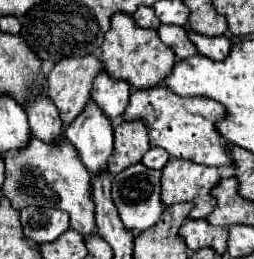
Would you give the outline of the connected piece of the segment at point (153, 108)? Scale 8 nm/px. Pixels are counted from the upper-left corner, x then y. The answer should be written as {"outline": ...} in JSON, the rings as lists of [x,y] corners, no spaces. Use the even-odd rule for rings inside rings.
{"outline":[[[166,86],[154,90],[136,90],[130,96],[124,120],[142,120],[148,128],[150,146],[164,148],[170,156],[188,158],[206,166],[234,166],[230,152],[216,130],[216,124],[226,118],[226,108],[210,98],[182,98]]]}

